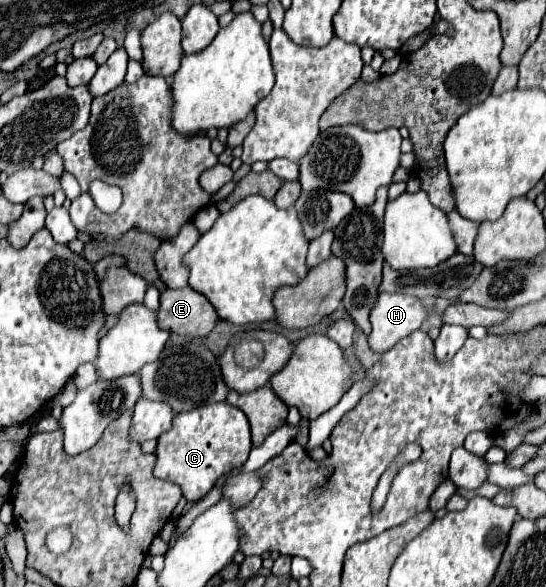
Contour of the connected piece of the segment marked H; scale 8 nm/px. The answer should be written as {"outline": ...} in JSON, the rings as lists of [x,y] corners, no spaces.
{"outline":[[[381,293],[371,313],[369,345],[373,351],[387,351],[409,333],[421,329],[427,321],[429,309],[419,297],[403,293]]]}

